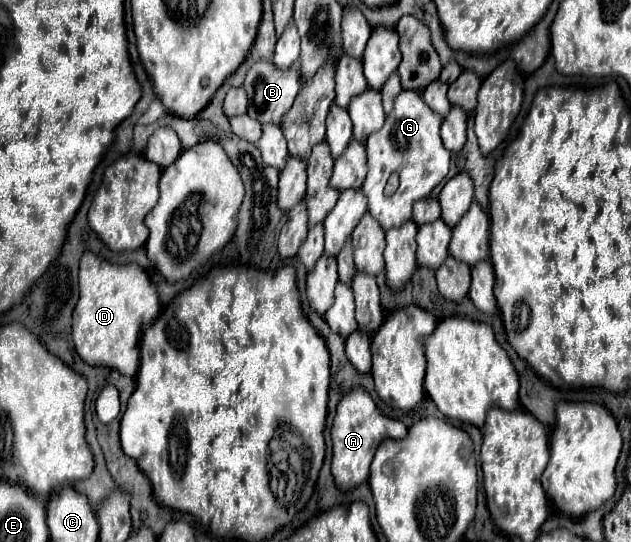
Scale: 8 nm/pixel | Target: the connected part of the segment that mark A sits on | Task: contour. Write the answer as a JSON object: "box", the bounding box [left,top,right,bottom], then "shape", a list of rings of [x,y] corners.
{"box":[331,389,407,491],"shape":[[[353,389],[351,393],[343,395],[343,399],[337,405],[337,415],[331,429],[333,439],[333,461],[331,461],[331,475],[335,479],[335,485],[341,491],[355,489],[369,477],[369,465],[375,455],[375,449],[383,439],[401,439],[407,435],[407,427],[397,421],[385,417],[377,405],[373,403],[371,395],[365,389]]]}

